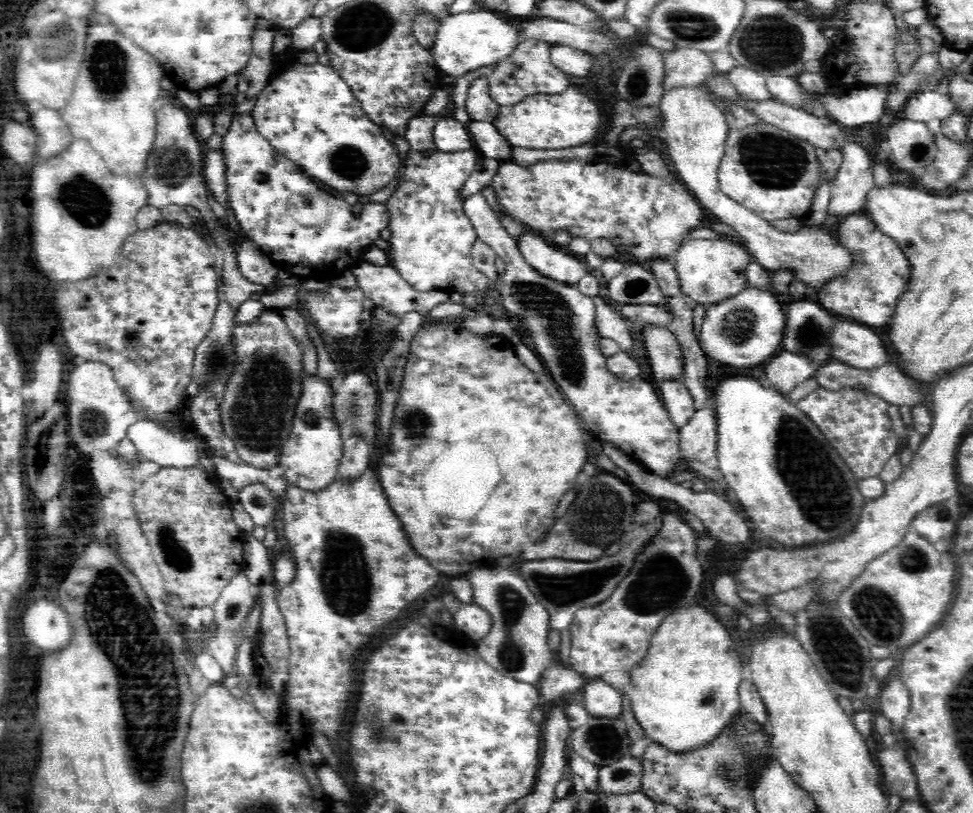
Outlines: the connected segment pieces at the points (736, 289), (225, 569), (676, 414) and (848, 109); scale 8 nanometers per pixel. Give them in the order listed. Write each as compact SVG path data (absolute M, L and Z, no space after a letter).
M691 239L684 242L674 258L674 268L680 285L681 293L686 295L688 302L712 308L726 300L736 298L738 294L750 288L748 282L748 266L757 264L754 255L739 241L710 239Z
M162 467L138 486L131 503L143 536L149 542L154 563L168 584L168 591L179 598L179 614L190 608L210 608L222 590L236 576L243 574L244 539L247 532L234 522L233 501L218 485L217 478L208 475L204 468Z
M676 377L663 378L657 388L673 424L678 428L688 424L694 414L688 389Z
M862 87L842 94L826 96L826 107L832 118L844 126L858 127L878 122L886 112L889 92L878 88Z

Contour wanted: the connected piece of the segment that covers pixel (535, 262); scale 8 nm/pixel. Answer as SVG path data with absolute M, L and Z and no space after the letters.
M528 230L519 239L517 246L526 264L542 278L574 288L588 274L583 258L554 246L551 241L535 236Z

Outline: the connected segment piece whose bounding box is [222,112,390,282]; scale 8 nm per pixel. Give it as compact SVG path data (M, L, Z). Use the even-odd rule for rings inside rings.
M251 113L234 114L230 130L223 135L222 149L226 157L226 178L230 206L238 220L244 236L262 246L262 252L273 264L301 281L331 282L342 272L350 272L361 265L368 248L378 242L380 234L390 224L390 205L386 202L372 202L360 212L352 210L344 195L336 194L334 188L322 186L320 180L306 178L291 160L282 154L259 134Z

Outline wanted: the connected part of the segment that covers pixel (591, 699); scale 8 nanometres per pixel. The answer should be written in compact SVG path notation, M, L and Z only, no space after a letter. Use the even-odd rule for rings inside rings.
M589 680L582 686L582 709L590 717L618 718L623 702L619 691L602 680Z

